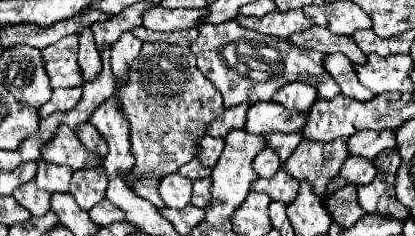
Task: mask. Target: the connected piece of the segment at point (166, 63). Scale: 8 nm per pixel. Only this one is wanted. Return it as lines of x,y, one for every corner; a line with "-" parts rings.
148,41
142,43
142,51
138,59
130,65
130,79
126,85
118,87
118,105
120,111
130,121
130,141
132,155
136,157
136,165
132,169
134,179
162,179
170,173
176,173
184,163
192,161
198,155
198,139
206,133
206,127
212,119
222,115
222,95
218,95
216,87
198,71
194,53
190,47
172,45
166,41

